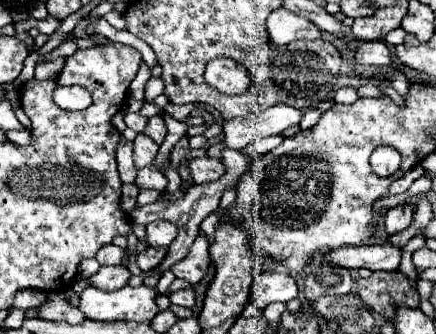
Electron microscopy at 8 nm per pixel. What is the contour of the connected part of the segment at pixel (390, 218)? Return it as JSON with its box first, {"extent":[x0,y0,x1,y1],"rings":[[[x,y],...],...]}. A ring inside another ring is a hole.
{"extent":[384,204,414,234],"rings":[[[400,204],[400,206],[394,206],[386,212],[386,218],[384,218],[384,228],[388,234],[394,234],[394,232],[400,232],[404,228],[410,226],[414,218],[414,208],[410,204]]]}

